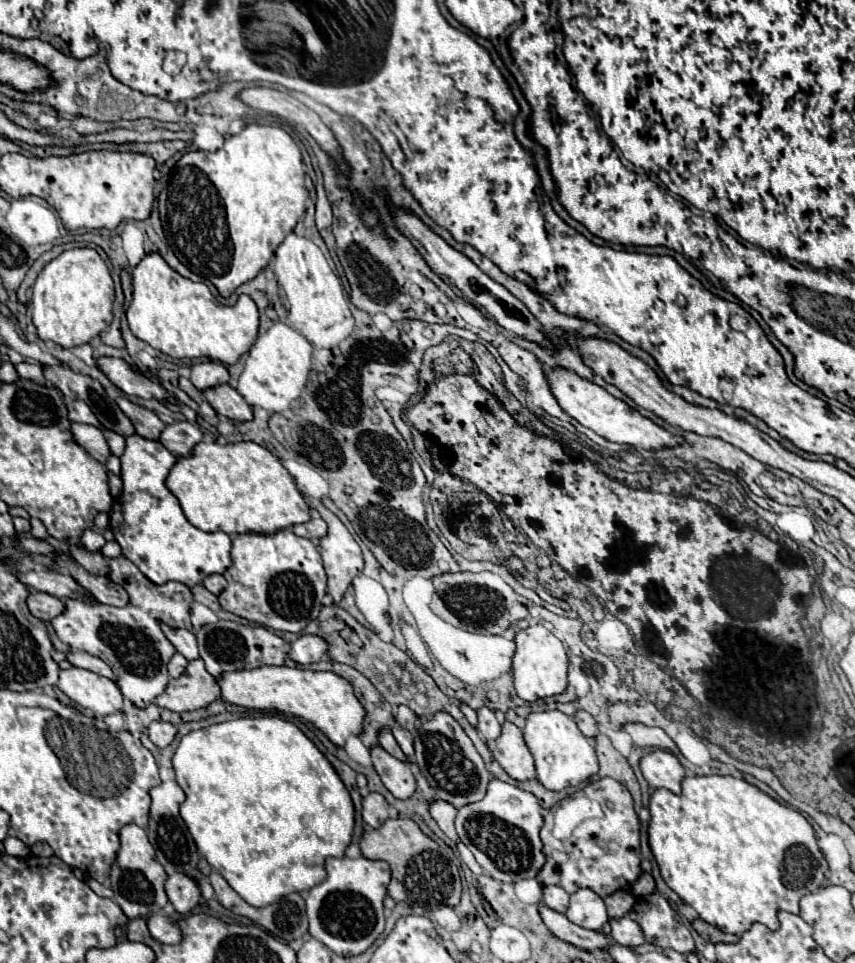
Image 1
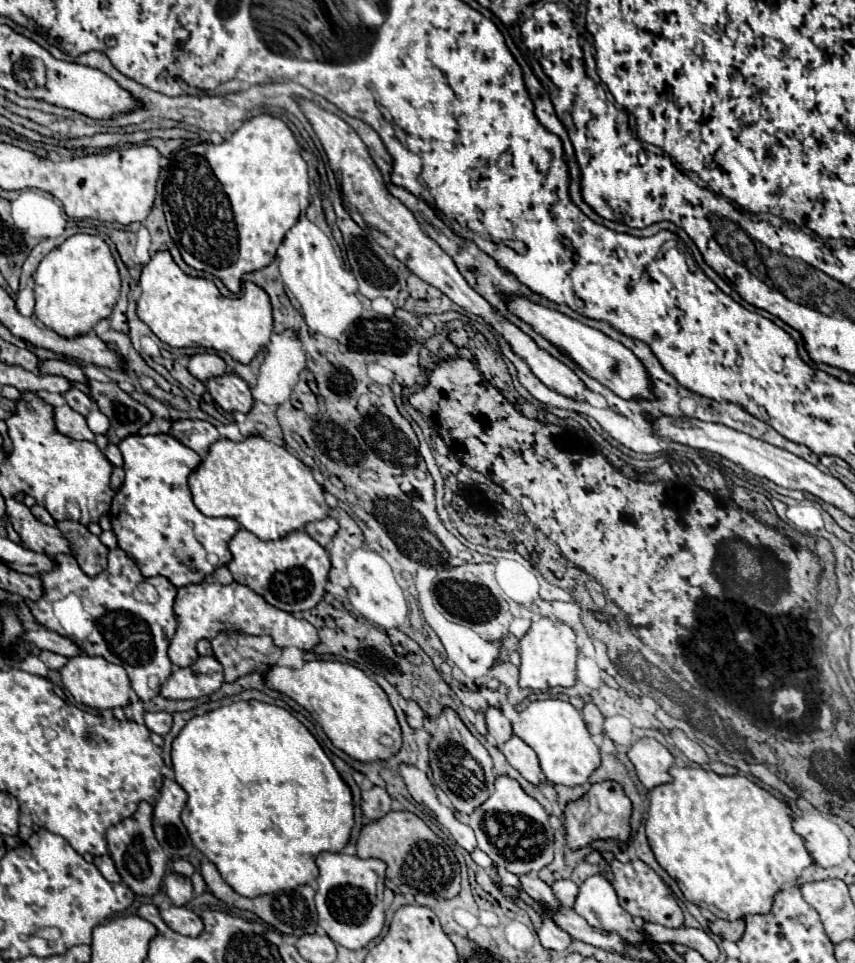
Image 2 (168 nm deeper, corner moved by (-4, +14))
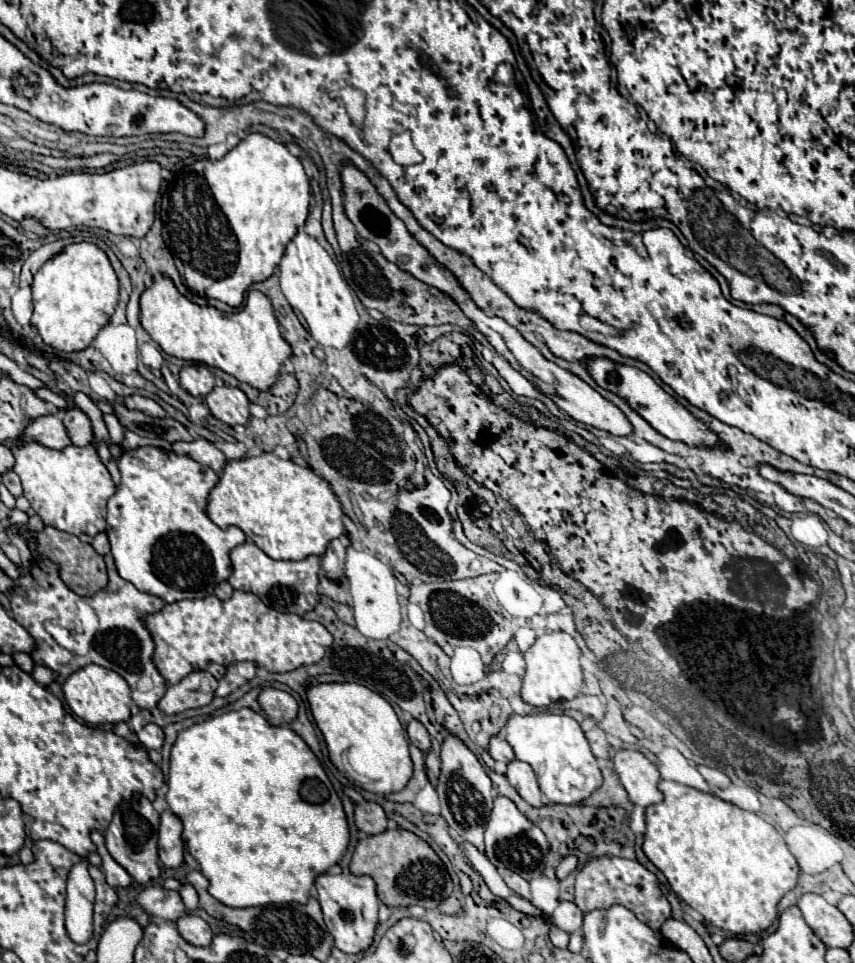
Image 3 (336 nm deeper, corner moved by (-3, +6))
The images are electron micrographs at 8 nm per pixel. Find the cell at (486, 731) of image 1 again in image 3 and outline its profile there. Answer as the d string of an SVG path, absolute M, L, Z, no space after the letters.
M493 737L491 739L491 743L489 743L489 755L495 759L495 761L499 761L499 763L505 763L505 765L509 765L513 759L515 759L515 753L513 753L513 749L507 745L507 741L503 741L503 737Z

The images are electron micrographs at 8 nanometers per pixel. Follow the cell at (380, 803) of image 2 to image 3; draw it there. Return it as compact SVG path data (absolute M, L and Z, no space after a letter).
M367 801L355 807L355 825L367 835L377 835L387 829L387 815L381 809L381 805Z

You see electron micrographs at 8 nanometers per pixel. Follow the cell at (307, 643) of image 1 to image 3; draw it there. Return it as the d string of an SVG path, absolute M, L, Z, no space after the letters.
M233 591L229 601L219 601L215 595L207 595L203 599L175 601L171 605L165 605L157 613L143 615L141 621L155 641L153 663L169 685L179 683L183 677L187 677L193 671L199 671L199 669L205 671L209 663L231 665L239 661L251 661L251 663L257 663L257 667L263 667L271 673L295 671L303 665L317 663L327 651L327 647L333 643L331 633L321 623L307 621L293 613L279 613L263 605L263 601L259 601L259 597L255 597L253 593L243 593L243 591Z

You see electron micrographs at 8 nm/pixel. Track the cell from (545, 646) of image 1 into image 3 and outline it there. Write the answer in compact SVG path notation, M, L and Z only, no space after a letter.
M555 631L541 635L535 641L535 645L525 653L527 673L523 677L523 689L521 689L523 701L535 707L547 707L549 703L577 697L583 689L583 671L579 657L581 657L581 649L569 633Z

